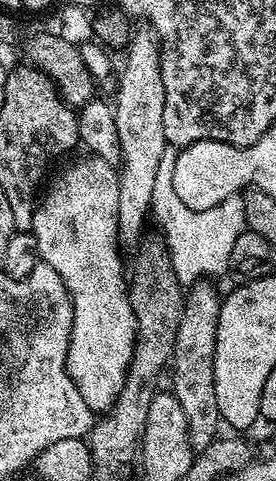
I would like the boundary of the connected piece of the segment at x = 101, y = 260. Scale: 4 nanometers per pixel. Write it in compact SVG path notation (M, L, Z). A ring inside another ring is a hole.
M91 155L83 156L84 157L78 158L69 169L62 170L60 178L49 187L48 194L46 194L45 197L43 194L43 196L39 198L30 231L36 237L41 262L50 267L54 267L54 271L58 271L58 275L62 279L62 283L66 287L66 291L72 300L72 330L68 336L68 358L66 359L66 367L68 368L70 379L74 379L74 383L78 387L82 399L86 399L86 407L90 407L93 414L104 415L107 414L108 410L115 404L118 391L122 391L122 387L124 386L126 371L130 367L130 359L134 355L136 320L132 314L130 285L126 280L126 261L124 265L123 259L120 258L120 252L122 252L120 232L118 231L118 183L120 182L120 174L117 166L106 163L106 159L98 159Z

